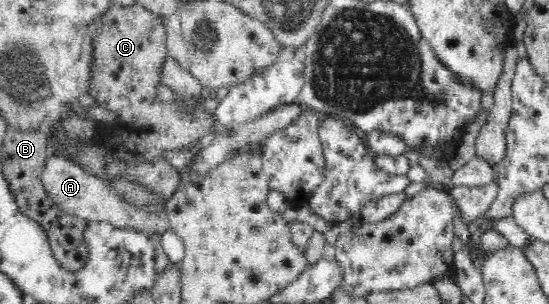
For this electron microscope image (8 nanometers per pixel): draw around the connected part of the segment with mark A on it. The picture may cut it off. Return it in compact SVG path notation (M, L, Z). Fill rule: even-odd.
M49 155L41 173L43 188L48 193L52 203L61 210L81 217L84 220L108 220L114 226L130 226L146 232L158 232L170 228L167 212L164 209L149 209L149 207L134 207L121 201L114 190L106 185L100 177L86 171L73 161L58 156Z

